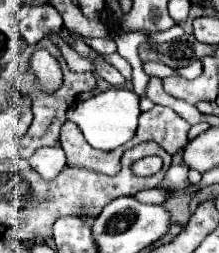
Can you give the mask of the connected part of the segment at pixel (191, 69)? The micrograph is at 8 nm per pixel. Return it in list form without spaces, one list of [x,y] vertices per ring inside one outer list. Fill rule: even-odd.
[[[191,62],[191,64],[187,64],[187,66],[181,66],[181,68],[177,68],[175,72],[177,74],[181,74],[183,78],[197,78],[199,74],[201,74],[201,62]]]

